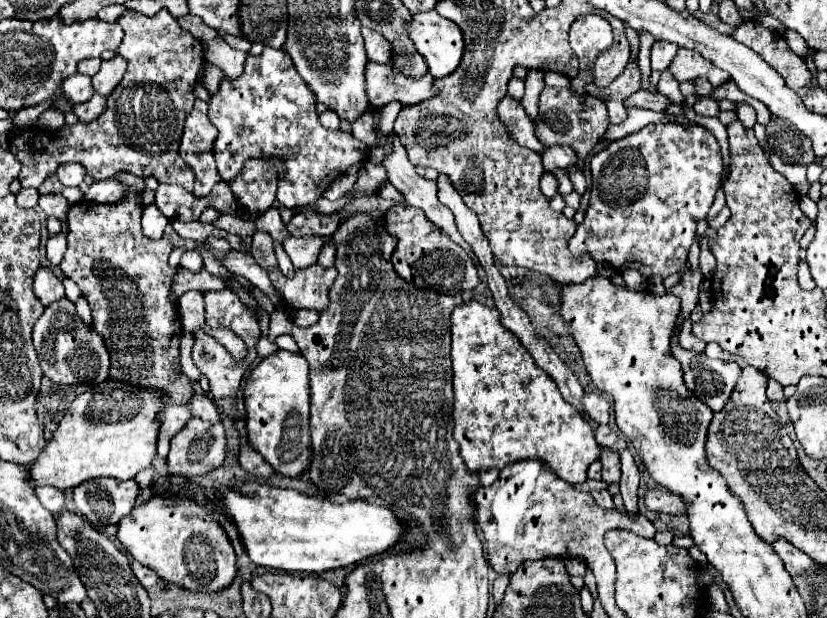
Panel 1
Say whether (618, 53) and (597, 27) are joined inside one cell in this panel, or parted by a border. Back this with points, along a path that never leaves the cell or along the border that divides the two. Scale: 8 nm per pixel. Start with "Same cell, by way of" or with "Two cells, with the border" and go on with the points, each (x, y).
Two cells, with the border (593, 82), (590, 71), (594, 61), (596, 61), (598, 55), (609, 49), (613, 43), (611, 23), (605, 17), (602, 17), (598, 11)

